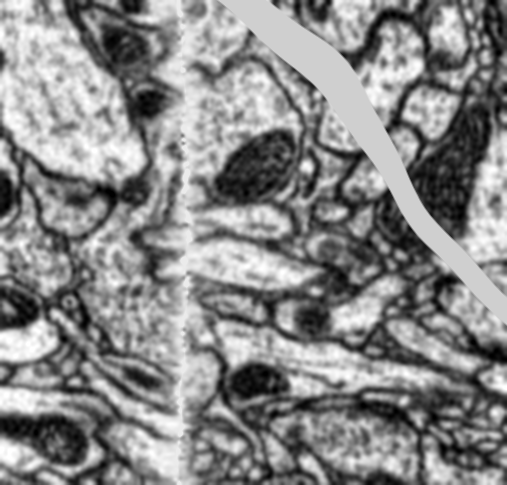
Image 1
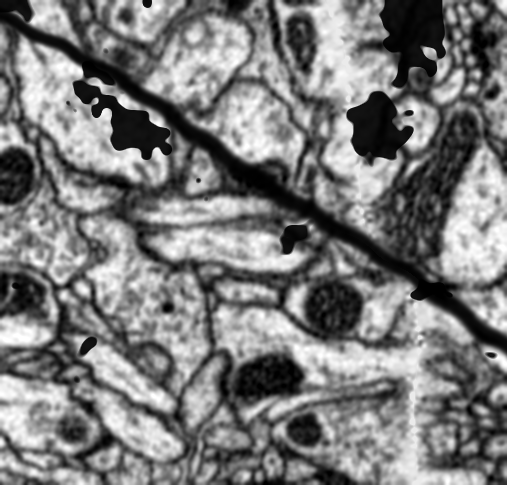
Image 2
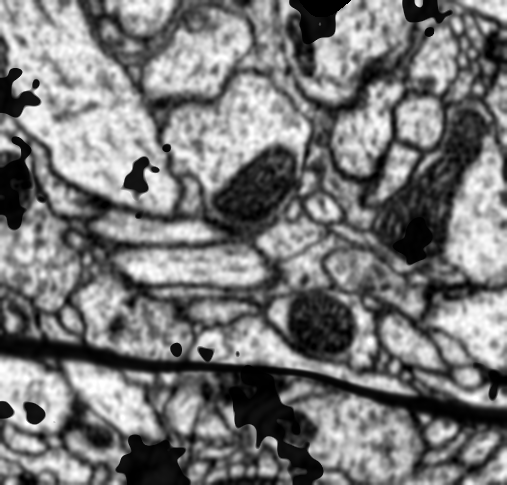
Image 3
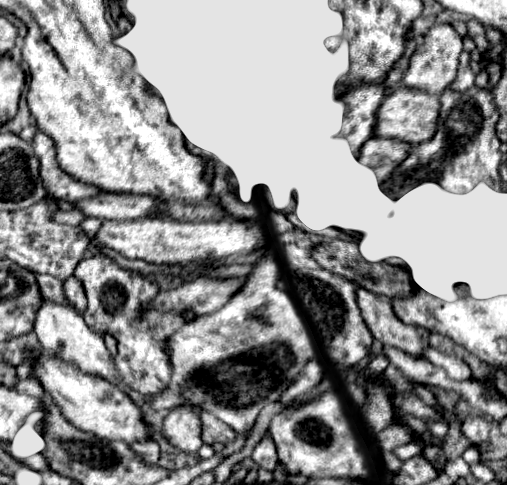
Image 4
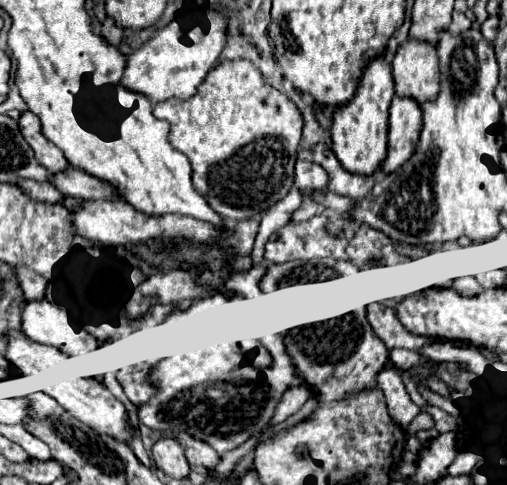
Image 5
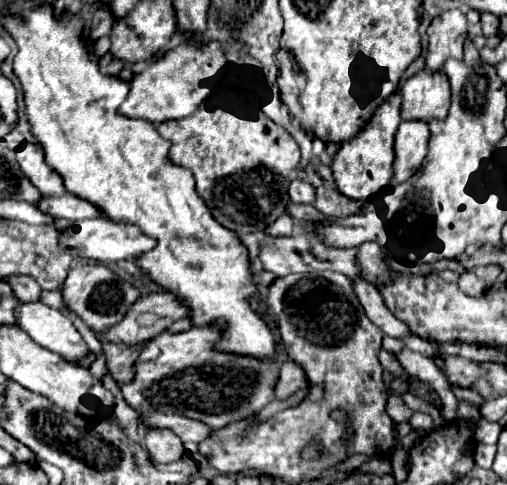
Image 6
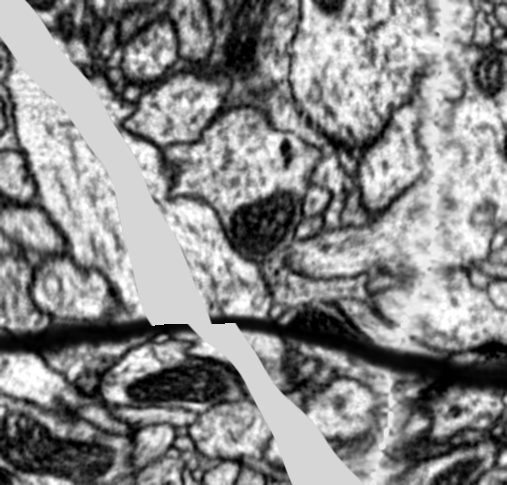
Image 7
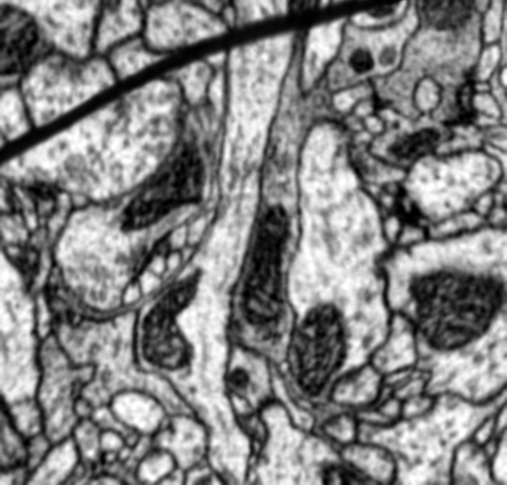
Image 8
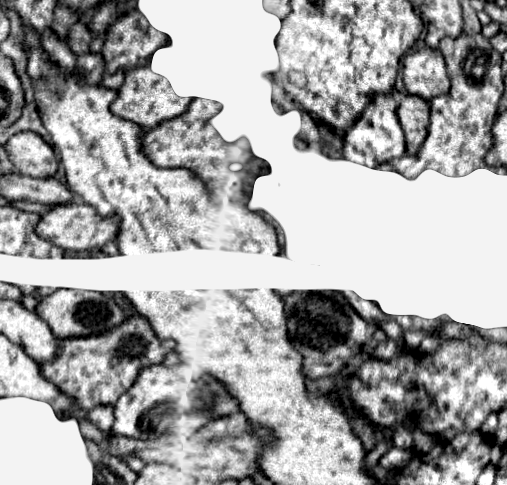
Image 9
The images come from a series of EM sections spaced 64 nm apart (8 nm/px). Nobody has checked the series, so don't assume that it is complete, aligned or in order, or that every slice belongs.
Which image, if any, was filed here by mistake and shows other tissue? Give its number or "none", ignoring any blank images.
8

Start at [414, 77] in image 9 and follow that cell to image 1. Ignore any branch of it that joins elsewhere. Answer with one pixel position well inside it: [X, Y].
[432, 109]

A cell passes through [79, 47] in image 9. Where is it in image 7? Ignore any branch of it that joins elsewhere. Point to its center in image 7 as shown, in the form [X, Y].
[109, 39]

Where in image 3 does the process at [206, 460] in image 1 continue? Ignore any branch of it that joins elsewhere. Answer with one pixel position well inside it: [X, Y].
[194, 474]

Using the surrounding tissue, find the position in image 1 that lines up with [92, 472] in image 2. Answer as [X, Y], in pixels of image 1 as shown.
[81, 484]

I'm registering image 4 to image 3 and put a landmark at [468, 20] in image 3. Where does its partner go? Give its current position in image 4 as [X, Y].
[469, 25]

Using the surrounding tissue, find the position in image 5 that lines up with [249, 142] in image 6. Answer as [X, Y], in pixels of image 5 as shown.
[246, 123]

